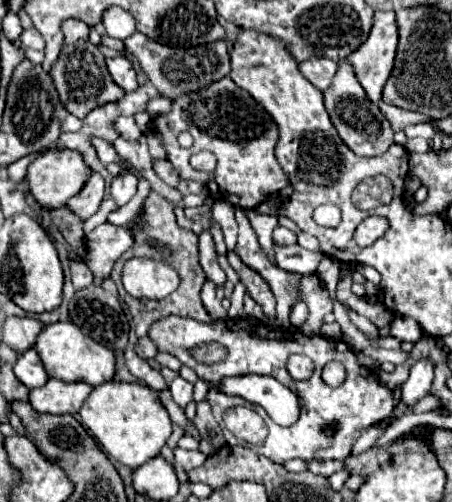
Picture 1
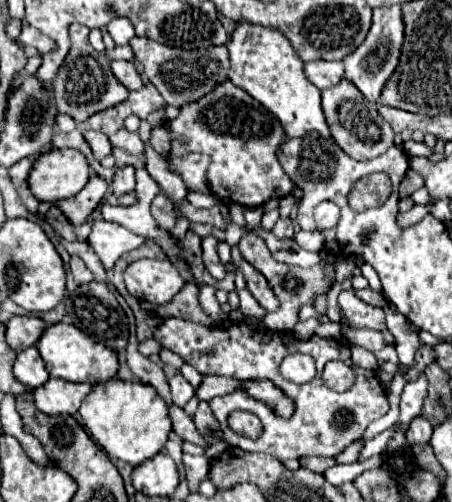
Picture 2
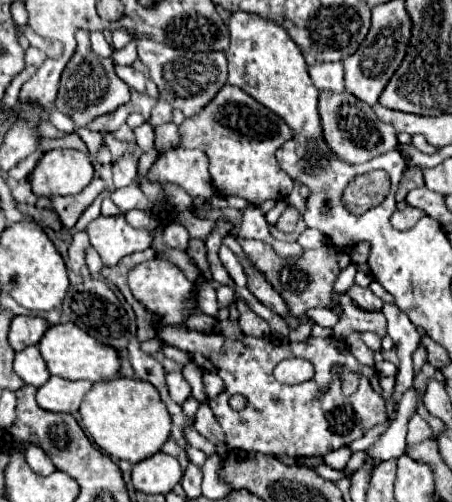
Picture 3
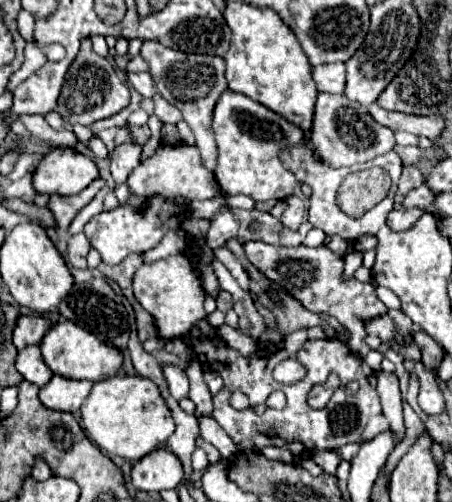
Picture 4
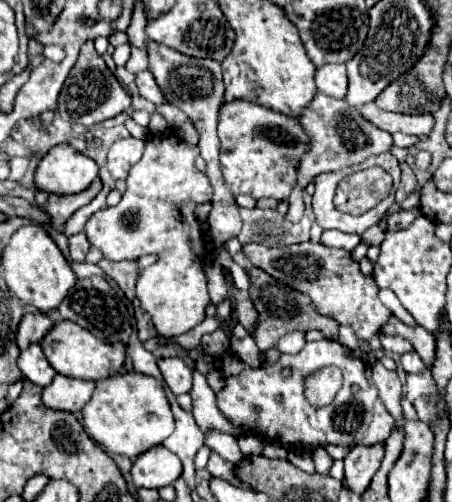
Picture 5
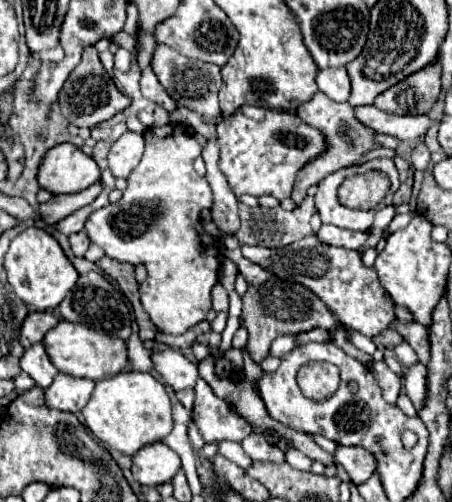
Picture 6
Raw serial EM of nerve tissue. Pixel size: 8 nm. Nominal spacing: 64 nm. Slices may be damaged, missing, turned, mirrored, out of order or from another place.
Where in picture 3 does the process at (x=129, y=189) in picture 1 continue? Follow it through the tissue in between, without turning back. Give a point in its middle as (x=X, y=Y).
(x=124, y=172)

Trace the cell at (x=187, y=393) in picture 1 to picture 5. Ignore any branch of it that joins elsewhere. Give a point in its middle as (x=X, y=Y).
(x=178, y=376)

